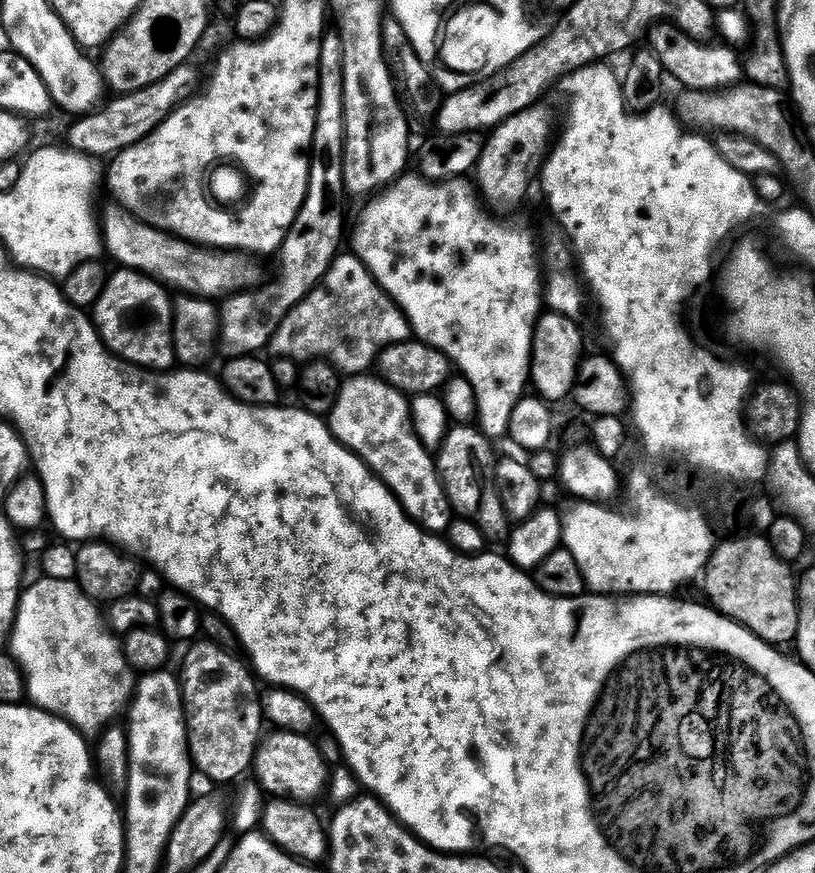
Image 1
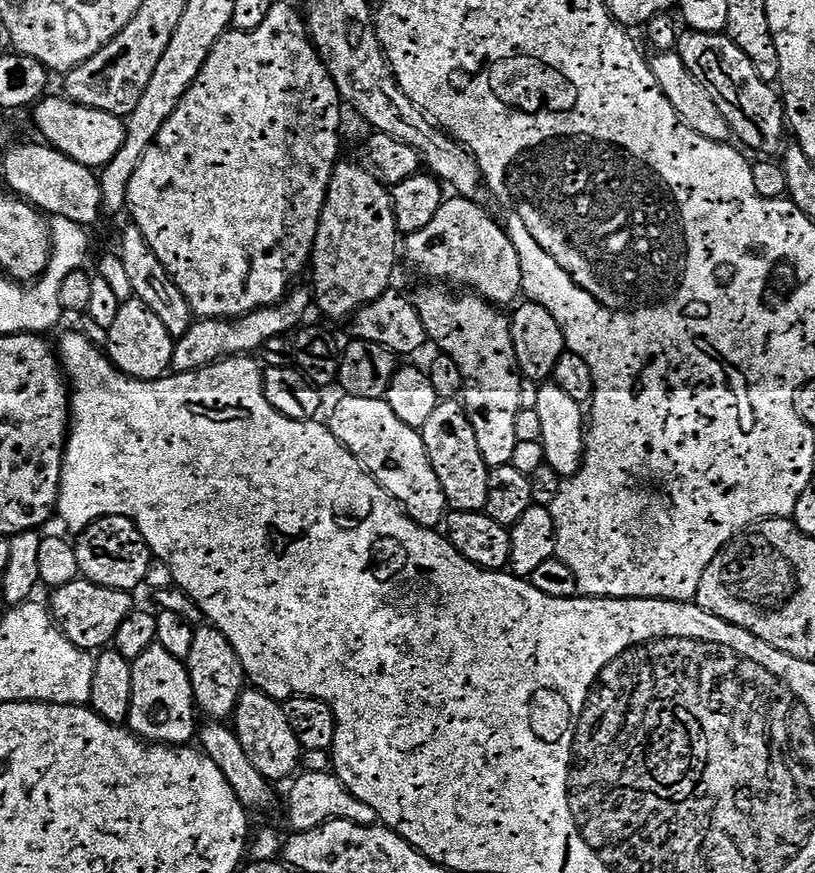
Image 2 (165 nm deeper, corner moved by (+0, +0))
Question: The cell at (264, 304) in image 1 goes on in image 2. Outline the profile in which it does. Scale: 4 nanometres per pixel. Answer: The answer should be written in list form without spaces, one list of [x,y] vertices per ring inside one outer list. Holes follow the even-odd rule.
[[[292,290],[277,304],[272,304],[268,308],[259,308],[256,312],[248,312],[244,316],[237,316],[235,320],[197,319],[186,330],[186,334],[173,343],[171,371],[173,373],[198,372],[211,368],[221,360],[259,353],[260,347],[270,342],[270,338],[288,336],[293,330],[299,329],[302,324],[300,319],[307,314],[308,307],[311,309],[313,304],[314,297],[311,291]]]

